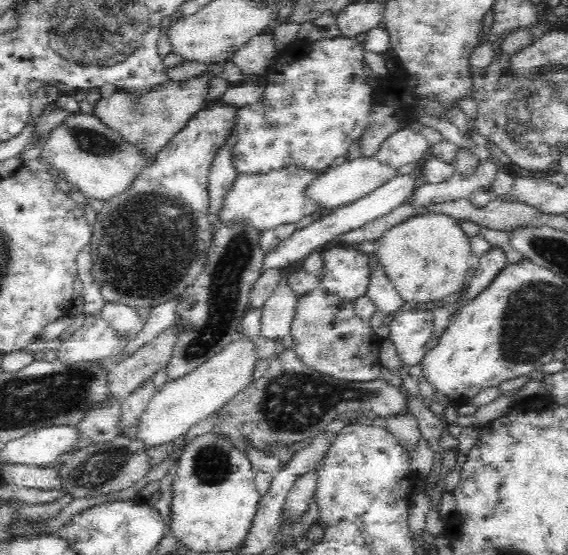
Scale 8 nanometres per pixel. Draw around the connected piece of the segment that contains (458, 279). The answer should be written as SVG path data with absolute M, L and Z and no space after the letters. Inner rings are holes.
M426 214L410 218L398 226L384 232L378 238L379 249L376 250L380 266L387 274L389 281L396 287L402 299L408 303L431 304L441 303L444 298L454 294L466 286L466 274L471 267L473 255L470 237L464 233L462 226L447 214Z

